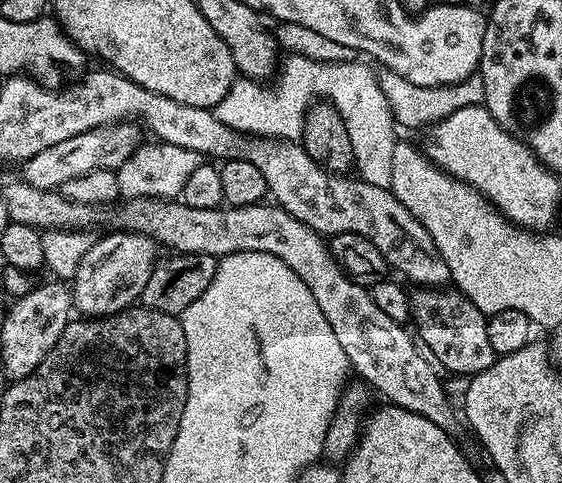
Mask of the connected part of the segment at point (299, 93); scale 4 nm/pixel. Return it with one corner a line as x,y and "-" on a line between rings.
290,54
281,61
280,67
273,77
274,89
266,88
270,86
257,80
235,79
234,83
230,85
228,94
224,94
222,101
212,111
216,118
220,118
220,122
224,122
224,126
245,135
298,142
302,139
306,111
315,101
326,101
340,114
340,118
348,130
348,138
352,138
354,162
357,171
362,171
359,172
361,179
372,182
372,186
389,188
392,182
392,154
396,143
396,137
394,137
396,123
388,100
384,98
384,93
380,90
377,71
373,67
370,69
369,63
366,63
367,65
364,63
366,62
361,59
348,62
312,61
306,57

